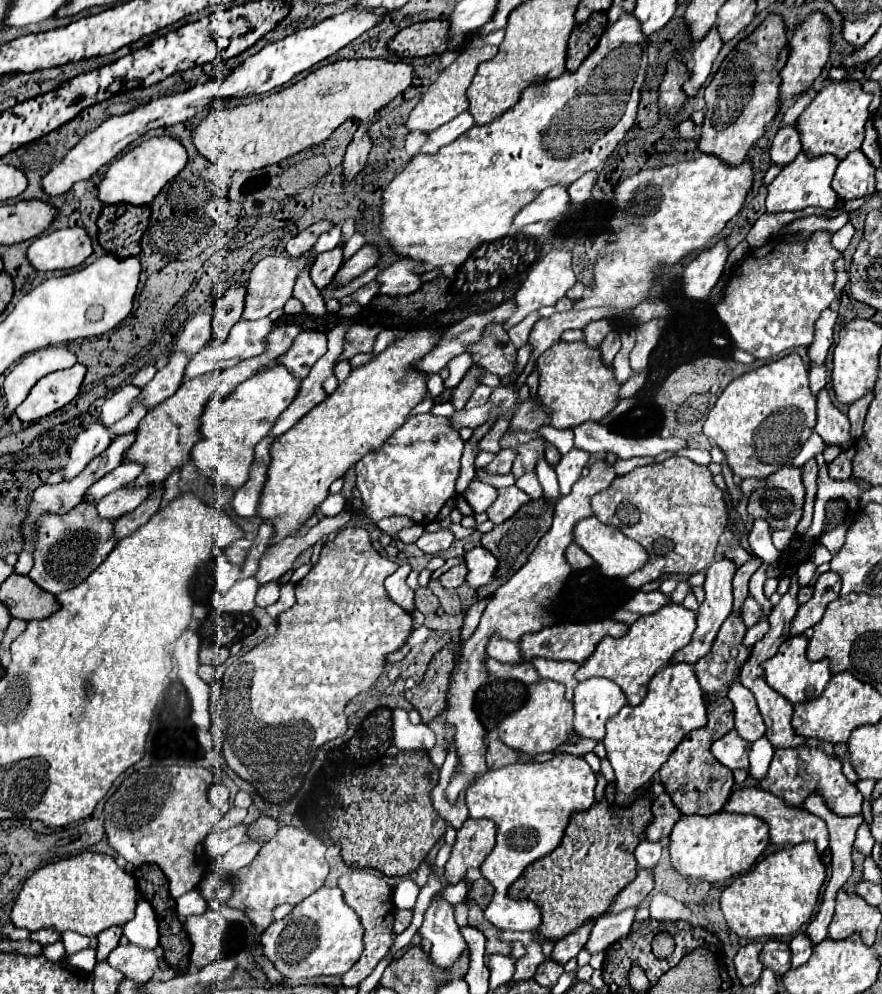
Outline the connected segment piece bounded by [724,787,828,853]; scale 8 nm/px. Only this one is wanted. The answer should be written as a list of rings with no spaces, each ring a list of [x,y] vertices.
[[[748,787],[734,789],[728,803],[724,805],[724,811],[748,813],[748,815],[756,815],[756,817],[764,819],[770,825],[770,841],[774,845],[798,845],[798,843],[804,843],[804,841],[812,841],[812,843],[816,843],[818,853],[824,853],[824,849],[828,847],[828,829],[826,829],[826,825],[820,817],[808,813],[802,807],[786,805],[784,799],[772,795],[764,789],[748,789]]]

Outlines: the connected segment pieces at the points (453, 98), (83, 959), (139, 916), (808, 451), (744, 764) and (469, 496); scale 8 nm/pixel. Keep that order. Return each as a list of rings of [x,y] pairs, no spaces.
[[[476,43],[476,45],[468,45],[464,49],[464,53],[458,55],[458,59],[448,65],[440,75],[438,79],[428,87],[428,91],[422,95],[422,99],[418,101],[418,105],[412,109],[408,121],[406,121],[406,127],[408,131],[422,131],[422,133],[430,133],[434,129],[438,129],[440,125],[452,121],[454,117],[458,117],[460,113],[464,113],[468,109],[468,97],[466,97],[466,89],[468,85],[472,83],[472,77],[478,69],[480,63],[488,61],[494,57],[494,53],[498,51],[498,47],[494,45],[484,45],[484,43]]]
[[[82,949],[80,953],[76,955],[70,955],[68,957],[68,963],[76,969],[82,969],[82,971],[92,971],[94,965],[96,965],[96,951],[94,949]]]
[[[140,899],[134,917],[122,927],[124,935],[128,937],[130,943],[146,947],[146,949],[156,949],[158,947],[158,923],[156,923],[156,913],[148,901]]]
[[[812,433],[810,435],[810,439],[804,443],[804,447],[800,449],[800,453],[790,461],[790,465],[794,465],[794,467],[802,467],[808,459],[812,459],[816,453],[820,453],[820,451],[824,451],[826,449],[826,445],[824,445],[824,441],[816,435],[816,433]]]
[[[732,729],[722,739],[712,743],[712,753],[724,767],[728,767],[732,771],[736,771],[736,769],[748,771],[750,769],[750,765],[748,765],[748,751],[750,751],[750,747],[752,747],[752,743],[744,741],[736,733],[736,729]]]
[[[474,479],[468,485],[468,489],[464,491],[464,499],[474,509],[474,513],[482,513],[482,511],[486,511],[494,503],[496,489],[492,485],[486,485],[486,483]]]

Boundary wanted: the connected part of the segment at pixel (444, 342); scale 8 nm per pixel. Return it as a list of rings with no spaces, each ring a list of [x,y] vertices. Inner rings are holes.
[[[506,301],[502,303],[498,309],[484,313],[484,315],[470,315],[466,319],[462,319],[460,323],[448,327],[440,341],[436,343],[436,347],[426,353],[416,365],[416,371],[424,371],[426,375],[432,373],[440,373],[440,369],[444,369],[448,365],[448,361],[460,353],[466,351],[466,345],[476,343],[484,331],[484,327],[492,321],[508,321],[512,317],[512,313],[516,311],[516,303],[514,301]]]

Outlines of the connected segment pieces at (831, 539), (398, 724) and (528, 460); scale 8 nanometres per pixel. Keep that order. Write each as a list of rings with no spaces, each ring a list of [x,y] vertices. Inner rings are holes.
[[[840,523],[838,527],[826,531],[822,537],[820,537],[820,543],[830,549],[832,553],[836,553],[836,549],[840,549],[844,545],[844,535],[846,535],[846,525]]]
[[[394,709],[394,745],[400,751],[430,751],[434,747],[434,733],[428,725],[412,725],[408,713]]]
[[[534,439],[526,445],[518,445],[518,457],[514,459],[514,465],[512,465],[512,473],[514,477],[522,477],[524,473],[530,473],[534,471],[534,465],[536,465],[536,459],[540,455],[544,455],[544,439]]]

